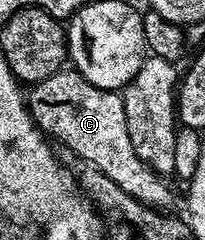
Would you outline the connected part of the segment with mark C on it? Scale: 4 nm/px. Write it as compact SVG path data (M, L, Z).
M59 70L44 81L31 85L26 103L32 121L45 137L68 148L87 167L102 170L110 182L122 186L122 190L138 202L157 210L171 209L168 207L175 202L176 196L168 185L169 181L134 154L130 130L126 130L124 97L119 91L94 86L75 70Z

